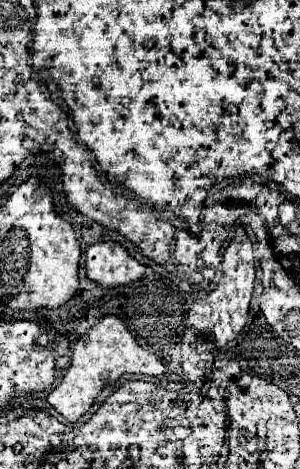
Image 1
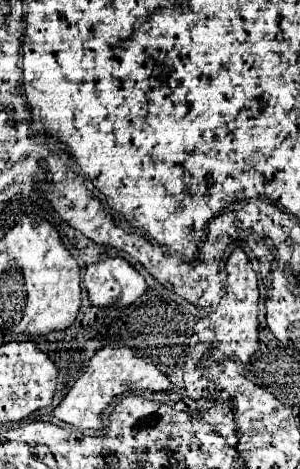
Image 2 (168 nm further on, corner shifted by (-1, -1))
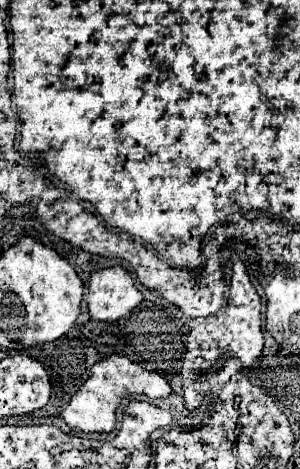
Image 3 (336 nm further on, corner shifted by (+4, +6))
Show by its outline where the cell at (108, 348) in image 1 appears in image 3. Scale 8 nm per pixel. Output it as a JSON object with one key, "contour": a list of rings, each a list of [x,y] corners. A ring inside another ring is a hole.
{"contour":[[[120,354],[108,356],[106,360],[94,364],[90,378],[72,396],[68,408],[62,412],[62,418],[74,432],[110,434],[116,428],[116,408],[126,396],[132,394],[144,394],[150,398],[168,398],[172,394],[172,388],[160,374],[140,368],[138,364],[130,362],[126,356]]]}

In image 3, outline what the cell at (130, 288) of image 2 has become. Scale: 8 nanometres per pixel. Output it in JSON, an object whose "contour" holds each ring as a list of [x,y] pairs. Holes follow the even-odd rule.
{"contour":[[[112,266],[90,274],[88,312],[94,320],[114,322],[142,304],[142,294],[134,286],[134,278],[122,266]]]}

